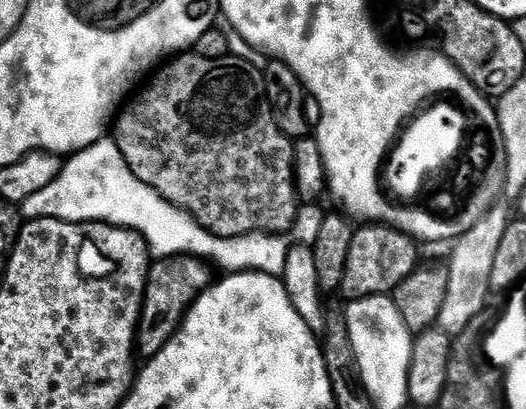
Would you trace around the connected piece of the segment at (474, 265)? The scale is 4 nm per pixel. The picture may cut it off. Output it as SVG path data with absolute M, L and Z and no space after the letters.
M482 218L471 229L464 231L455 240L450 261L446 263L448 272L446 298L444 298L436 321L437 328L442 329L449 337L461 334L469 325L469 321L485 310L484 303L489 292L489 273L505 228L502 223L492 218Z

